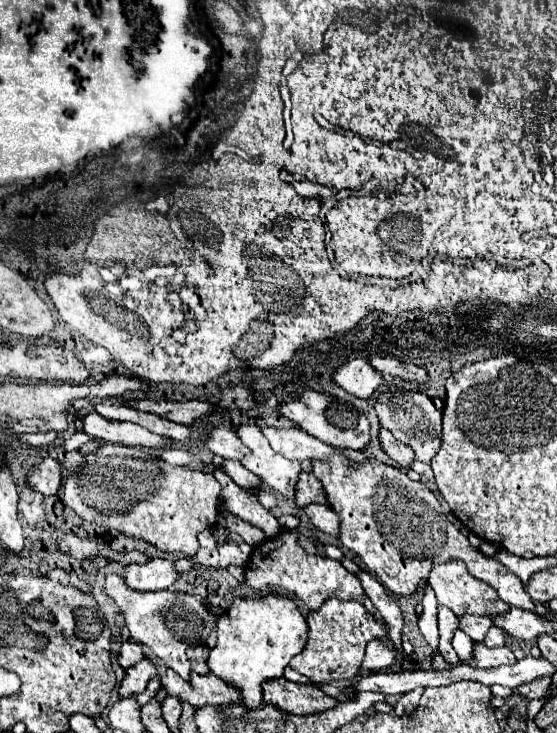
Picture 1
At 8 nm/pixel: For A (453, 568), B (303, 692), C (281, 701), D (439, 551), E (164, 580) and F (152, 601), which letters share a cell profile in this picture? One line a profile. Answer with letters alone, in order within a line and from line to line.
A
B C
D
E
F

